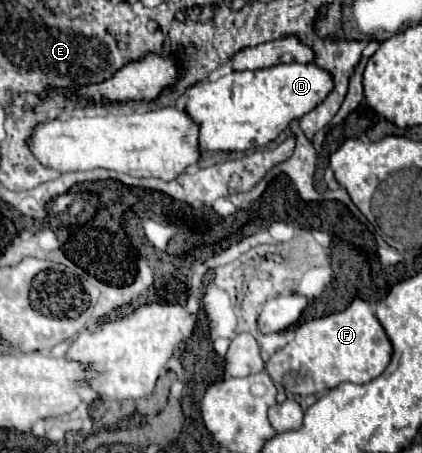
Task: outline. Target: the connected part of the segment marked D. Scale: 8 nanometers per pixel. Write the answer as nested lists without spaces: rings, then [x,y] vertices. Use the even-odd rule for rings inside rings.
[[[279,63],[277,67],[257,69],[257,71],[233,71],[229,75],[219,77],[217,81],[195,83],[187,89],[187,101],[183,111],[191,117],[191,121],[199,127],[199,149],[201,151],[247,151],[253,147],[265,147],[273,141],[291,121],[299,119],[303,113],[309,113],[329,91],[333,89],[333,81],[327,71],[321,71],[313,63]]]

